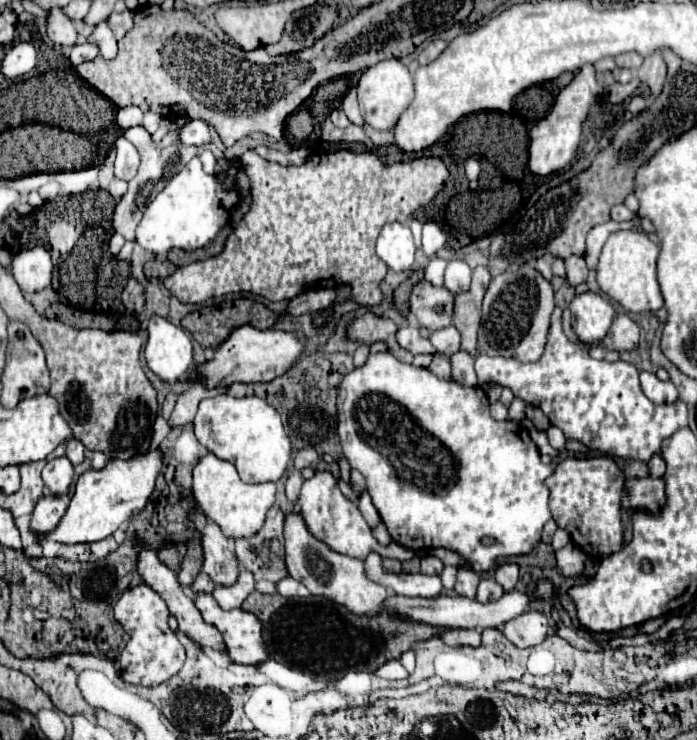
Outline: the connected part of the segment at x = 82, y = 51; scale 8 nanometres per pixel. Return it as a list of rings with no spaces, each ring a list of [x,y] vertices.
[[[84,42],[84,44],[76,44],[70,52],[70,62],[74,66],[82,64],[82,62],[88,62],[88,60],[94,60],[96,56],[100,56],[100,48],[92,42]]]

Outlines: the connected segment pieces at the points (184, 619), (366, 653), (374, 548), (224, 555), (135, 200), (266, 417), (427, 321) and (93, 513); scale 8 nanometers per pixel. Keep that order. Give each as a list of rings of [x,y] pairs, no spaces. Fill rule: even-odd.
[[[142,548],[140,558],[138,558],[138,572],[142,572],[144,582],[146,582],[150,588],[154,588],[154,590],[166,600],[166,604],[168,604],[168,608],[170,608],[170,614],[178,620],[180,630],[182,630],[188,638],[192,638],[196,644],[208,646],[208,648],[212,648],[212,650],[216,650],[216,652],[226,652],[226,644],[224,644],[224,640],[222,640],[222,634],[220,634],[212,624],[206,624],[206,622],[204,622],[200,610],[198,610],[196,604],[194,604],[194,598],[190,598],[190,596],[184,592],[184,588],[178,584],[176,574],[174,574],[170,568],[166,568],[166,566],[158,560],[158,554],[156,554],[152,548]]]
[[[258,590],[244,600],[242,610],[260,618],[264,640],[270,644],[272,656],[276,656],[272,660],[290,668],[310,670],[320,680],[342,678],[346,672],[376,672],[384,662],[400,660],[416,642],[440,636],[444,630],[388,612],[370,618],[358,616],[330,600],[318,600],[318,596],[282,598],[278,594],[258,594]]]
[[[316,472],[310,480],[304,482],[302,492],[300,492],[298,500],[294,502],[292,512],[302,516],[310,534],[316,540],[324,542],[330,550],[334,550],[338,554],[346,554],[346,556],[352,556],[352,558],[358,558],[358,560],[366,560],[366,556],[370,552],[378,552],[383,558],[394,558],[401,562],[410,560],[415,556],[413,550],[404,548],[394,541],[388,546],[382,546],[376,542],[370,526],[366,524],[366,520],[362,518],[362,514],[358,510],[358,504],[344,498],[344,494],[338,488],[336,478],[330,472]]]
[[[198,508],[190,512],[190,520],[202,534],[204,546],[202,570],[212,578],[216,586],[232,586],[238,580],[238,560],[234,550],[230,548],[230,540],[220,532],[220,528],[214,522],[208,522]]]
[[[136,126],[136,128],[128,128],[123,134],[124,138],[128,138],[136,150],[140,152],[140,168],[136,172],[136,176],[128,182],[128,192],[122,196],[122,200],[116,204],[114,214],[112,214],[112,226],[114,232],[122,234],[124,240],[134,240],[134,232],[138,222],[142,220],[142,214],[146,210],[146,206],[156,198],[156,194],[166,186],[166,182],[178,174],[196,154],[198,154],[198,146],[184,146],[178,138],[178,128],[170,130],[160,142],[154,142],[150,132],[144,126]]]
[[[220,394],[202,400],[194,418],[194,432],[198,442],[214,456],[236,464],[246,484],[276,482],[292,470],[292,442],[282,426],[280,414],[258,396],[234,398]]]
[[[430,282],[414,286],[410,296],[410,312],[418,318],[420,326],[430,332],[446,328],[452,324],[454,294],[446,288],[436,288]]]
[[[160,448],[132,456],[130,460],[110,460],[102,470],[86,470],[76,482],[76,492],[70,506],[60,520],[58,528],[46,538],[54,538],[64,544],[98,542],[114,534],[124,522],[140,514],[154,492],[156,476],[164,464],[164,452]]]

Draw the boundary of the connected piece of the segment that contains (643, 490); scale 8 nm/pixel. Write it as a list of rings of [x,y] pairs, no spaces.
[[[628,478],[624,482],[624,494],[622,494],[622,508],[644,508],[652,514],[656,514],[662,504],[666,502],[664,494],[664,482],[658,478]]]

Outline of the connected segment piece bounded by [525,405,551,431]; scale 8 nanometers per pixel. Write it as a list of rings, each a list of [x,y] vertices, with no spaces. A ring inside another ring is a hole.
[[[528,405],[525,411],[527,418],[539,431],[546,431],[550,427],[550,421],[538,407]]]

